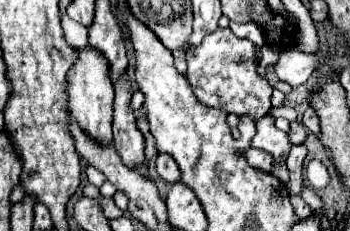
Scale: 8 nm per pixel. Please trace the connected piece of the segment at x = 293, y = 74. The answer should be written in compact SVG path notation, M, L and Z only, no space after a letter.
M288 49L288 51L282 51L282 55L276 63L276 73L282 81L296 87L296 85L306 83L310 79L310 75L330 57L332 57L332 53L322 57L322 55L308 55L298 49Z

